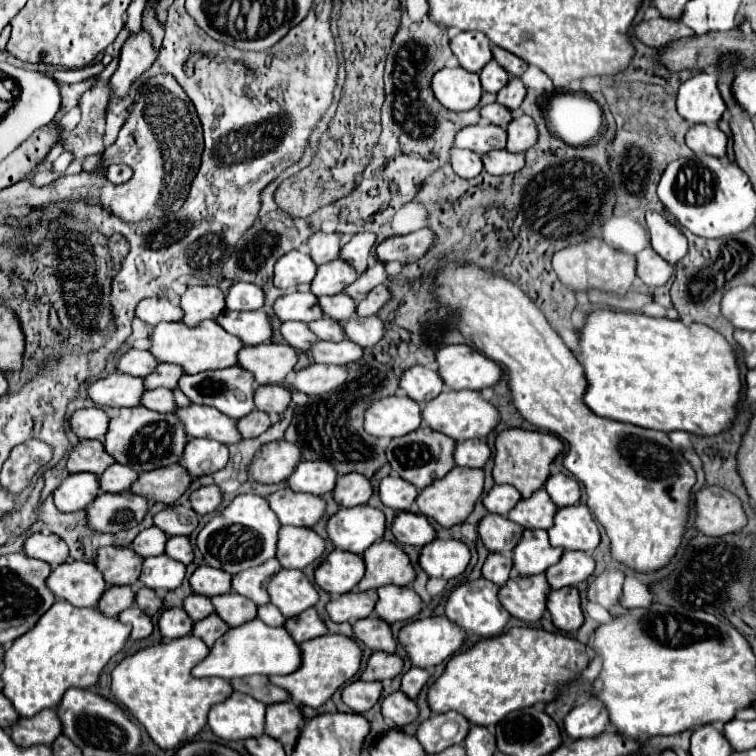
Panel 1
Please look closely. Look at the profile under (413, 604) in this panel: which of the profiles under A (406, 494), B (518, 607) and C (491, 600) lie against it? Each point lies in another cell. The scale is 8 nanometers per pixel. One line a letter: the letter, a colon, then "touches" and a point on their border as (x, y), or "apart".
A: apart
B: apart
C: apart

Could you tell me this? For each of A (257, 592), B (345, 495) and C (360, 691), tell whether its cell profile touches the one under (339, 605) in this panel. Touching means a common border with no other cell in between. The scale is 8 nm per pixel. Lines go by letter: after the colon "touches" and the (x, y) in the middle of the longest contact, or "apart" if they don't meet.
A: apart
B: apart
C: apart

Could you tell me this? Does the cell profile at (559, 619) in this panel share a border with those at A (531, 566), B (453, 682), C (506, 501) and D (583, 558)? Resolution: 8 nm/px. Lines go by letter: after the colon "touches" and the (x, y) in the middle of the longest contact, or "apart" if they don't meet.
A: apart
B: touches (566, 633)
C: apart
D: touches (564, 586)

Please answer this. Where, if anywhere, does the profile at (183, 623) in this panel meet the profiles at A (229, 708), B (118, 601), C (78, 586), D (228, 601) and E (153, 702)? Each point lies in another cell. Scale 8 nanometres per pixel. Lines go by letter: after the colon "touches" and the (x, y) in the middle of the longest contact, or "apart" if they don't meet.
A: apart
B: apart
C: apart
D: apart
E: touches (177, 637)

